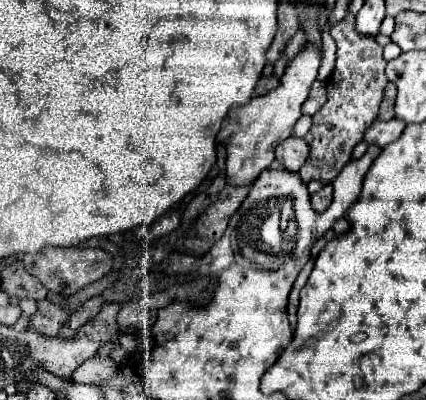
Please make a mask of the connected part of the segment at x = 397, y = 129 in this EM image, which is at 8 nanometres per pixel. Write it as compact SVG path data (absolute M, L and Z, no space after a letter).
M395 118L389 120L389 122L375 120L375 122L367 128L367 132L365 132L365 142L383 148L383 146L391 144L393 140L397 140L397 138L401 136L403 128L405 128L405 124L403 124L401 120L395 120Z

